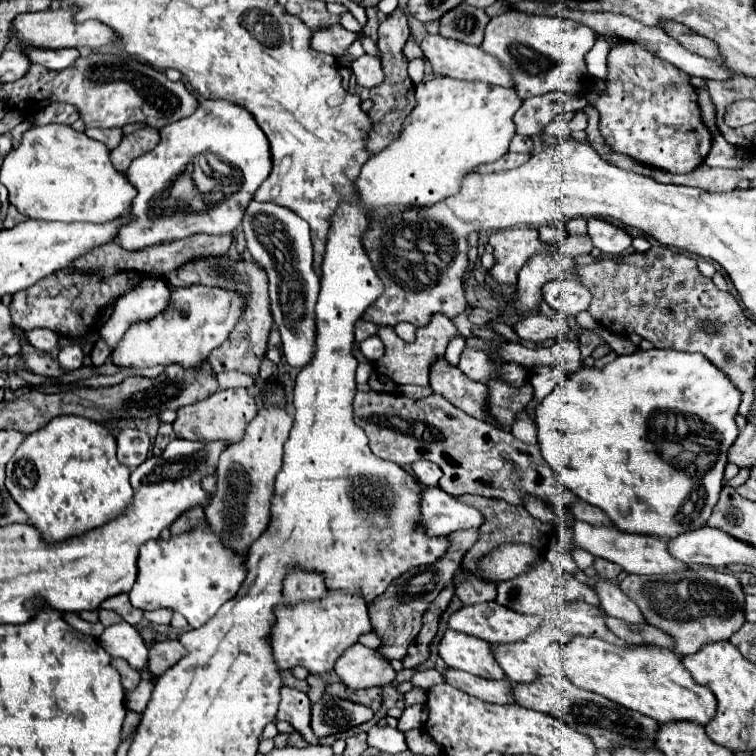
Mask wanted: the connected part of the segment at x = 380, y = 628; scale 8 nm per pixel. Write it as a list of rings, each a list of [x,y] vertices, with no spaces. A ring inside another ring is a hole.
[[[475,528],[459,530],[451,534],[451,548],[447,550],[445,558],[441,558],[431,566],[405,572],[387,588],[383,596],[379,596],[375,602],[369,604],[369,618],[371,618],[373,630],[385,644],[383,648],[379,648],[379,652],[383,652],[391,660],[403,660],[407,656],[407,646],[411,646],[411,642],[415,640],[415,634],[419,634],[421,630],[421,616],[425,614],[427,606],[437,598],[437,594],[451,582],[455,572],[461,570],[461,562],[467,550],[471,550],[471,546],[477,542],[477,538],[479,538],[479,532]]]

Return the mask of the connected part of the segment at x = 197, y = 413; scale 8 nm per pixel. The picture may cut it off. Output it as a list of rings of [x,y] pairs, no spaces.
[[[245,388],[219,390],[201,402],[195,402],[177,410],[177,420],[173,422],[173,428],[175,428],[175,434],[183,440],[203,440],[203,442],[223,440],[227,444],[235,444],[243,438],[245,428],[255,418],[255,414],[257,414],[257,404],[249,390]]]

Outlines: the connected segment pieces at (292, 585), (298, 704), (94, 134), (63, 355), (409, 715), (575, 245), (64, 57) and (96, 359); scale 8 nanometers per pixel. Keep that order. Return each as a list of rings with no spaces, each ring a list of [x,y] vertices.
[[[293,570],[287,580],[285,580],[285,588],[283,588],[283,598],[287,604],[295,604],[295,602],[305,602],[305,600],[317,600],[327,592],[325,584],[323,584],[323,576],[321,574],[313,574],[313,572],[301,572],[301,570]]]
[[[283,688],[281,690],[281,704],[279,704],[279,712],[277,712],[277,720],[287,720],[307,744],[319,744],[319,738],[313,734],[311,726],[309,726],[309,716],[311,716],[311,708],[309,708],[309,698],[307,694],[295,690],[295,688]]]
[[[91,128],[91,130],[89,130],[89,136],[91,136],[93,140],[99,140],[99,142],[107,144],[107,148],[113,150],[113,148],[121,142],[121,138],[123,138],[123,130],[121,130],[121,128],[107,128],[107,130]]]
[[[71,344],[71,346],[65,346],[59,350],[59,356],[57,356],[59,364],[65,368],[65,370],[77,370],[83,366],[83,360],[85,360],[85,354],[81,350],[79,344]]]
[[[413,704],[413,706],[407,706],[403,710],[403,716],[399,718],[399,724],[397,728],[401,732],[407,732],[407,730],[413,730],[413,728],[419,728],[427,722],[427,704]]]
[[[567,236],[565,242],[563,242],[563,246],[561,246],[561,250],[567,256],[575,258],[579,254],[589,254],[593,250],[593,244],[591,244],[589,236]]]
[[[63,48],[63,50],[23,50],[27,54],[27,58],[33,64],[41,64],[49,70],[63,70],[67,66],[71,66],[79,52],[75,48]]]
[[[97,338],[95,346],[91,350],[91,362],[93,362],[93,366],[101,366],[109,358],[109,354],[111,354],[111,348],[103,342],[103,338]]]

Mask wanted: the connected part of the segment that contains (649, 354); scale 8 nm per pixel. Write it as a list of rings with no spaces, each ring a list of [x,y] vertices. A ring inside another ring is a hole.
[[[639,348],[629,356],[615,358],[603,368],[583,366],[555,386],[535,410],[537,446],[559,482],[587,504],[601,508],[619,530],[675,538],[677,534],[705,526],[719,500],[727,450],[739,432],[735,426],[739,404],[741,392],[705,356]],[[589,440],[597,440],[595,446],[589,446]]]

